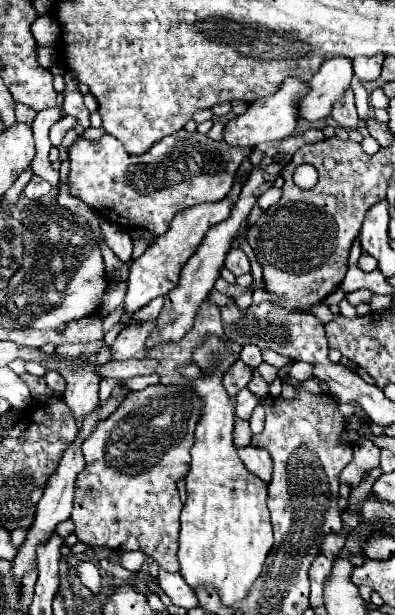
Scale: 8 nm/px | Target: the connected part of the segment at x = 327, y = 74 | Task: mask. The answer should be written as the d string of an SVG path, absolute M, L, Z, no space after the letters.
M338 56L326 60L308 82L310 94L300 102L300 118L320 120L330 116L336 102L340 102L350 88L352 60Z

